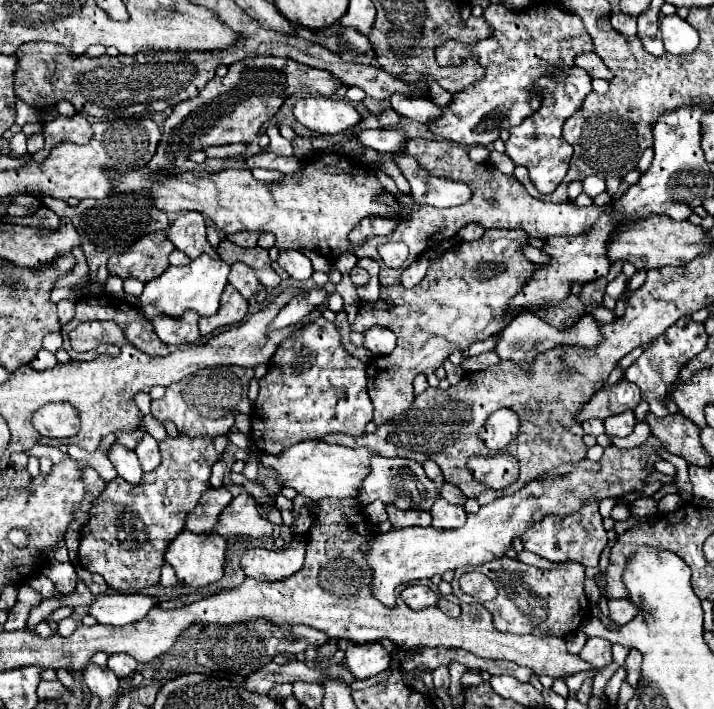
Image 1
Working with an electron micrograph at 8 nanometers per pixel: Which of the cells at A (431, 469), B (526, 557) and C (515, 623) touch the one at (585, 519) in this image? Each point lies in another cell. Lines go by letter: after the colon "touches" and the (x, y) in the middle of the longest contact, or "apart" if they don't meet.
A: apart
B: touches (540, 556)
C: touches (574, 561)

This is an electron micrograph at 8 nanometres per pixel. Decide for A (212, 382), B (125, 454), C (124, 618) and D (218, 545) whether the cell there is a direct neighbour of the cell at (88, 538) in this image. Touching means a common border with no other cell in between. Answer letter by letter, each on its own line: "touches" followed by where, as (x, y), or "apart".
A: touches (202, 435)
B: touches (130, 482)
C: touches (124, 592)
D: touches (168, 544)

